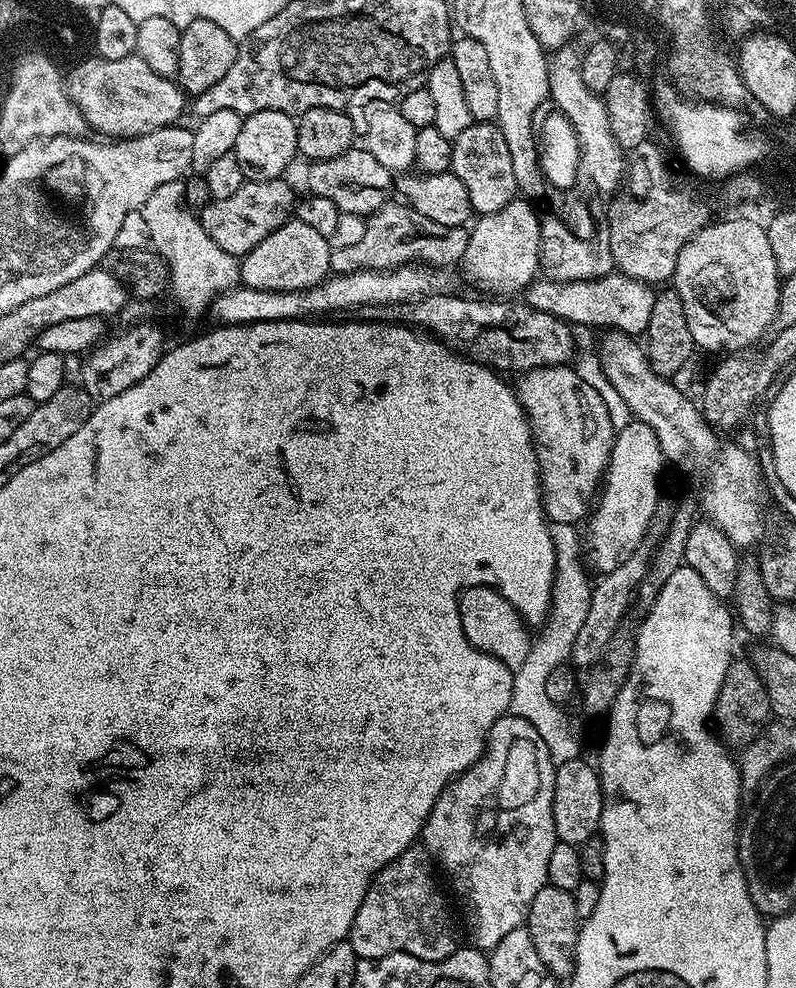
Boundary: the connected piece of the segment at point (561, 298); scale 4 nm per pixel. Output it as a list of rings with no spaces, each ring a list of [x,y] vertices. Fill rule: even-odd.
[[[609,274],[597,280],[577,280],[560,283],[547,278],[537,279],[526,289],[526,304],[535,312],[557,316],[569,325],[593,324],[599,330],[612,329],[636,338],[647,330],[657,293],[647,284],[629,276]]]

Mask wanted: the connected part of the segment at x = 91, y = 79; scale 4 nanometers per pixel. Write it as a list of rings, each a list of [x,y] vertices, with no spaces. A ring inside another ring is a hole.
[[[135,54],[117,60],[91,59],[82,61],[73,70],[72,77],[67,77],[66,87],[85,125],[94,122],[94,126],[98,126],[98,134],[101,130],[108,130],[108,138],[145,136],[159,128],[173,127],[179,121],[176,119],[186,112],[186,93],[179,83],[172,87],[172,92],[176,92],[172,100],[164,100],[164,104],[156,100],[156,108],[140,108],[140,112],[128,112],[128,96],[132,96],[132,92],[140,92],[140,88],[148,92],[148,80],[156,80],[158,74],[154,74],[154,70],[148,72],[150,66],[144,68],[146,62],[140,64],[142,58]],[[140,80],[144,80],[144,84],[140,84]],[[104,108],[112,108],[112,112],[104,112]],[[116,108],[124,108],[124,112],[116,112]]]

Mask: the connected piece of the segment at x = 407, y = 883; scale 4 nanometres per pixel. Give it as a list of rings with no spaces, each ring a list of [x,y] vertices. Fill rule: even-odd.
[[[420,850],[404,852],[394,862],[390,862],[373,878],[368,887],[366,898],[362,898],[362,906],[358,906],[358,914],[354,914],[354,922],[350,933],[352,949],[362,960],[377,960],[386,954],[405,952],[419,960],[445,960],[458,947],[456,932],[452,929],[452,920],[448,917],[448,908],[444,905],[444,896],[436,892],[436,880],[428,869],[429,861]]]

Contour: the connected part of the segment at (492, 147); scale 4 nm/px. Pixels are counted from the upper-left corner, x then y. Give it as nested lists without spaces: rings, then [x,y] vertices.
[[[474,122],[452,141],[451,172],[466,186],[473,213],[485,216],[505,208],[517,199],[518,189],[514,178],[514,165],[510,163],[510,150],[506,138],[495,122]]]

